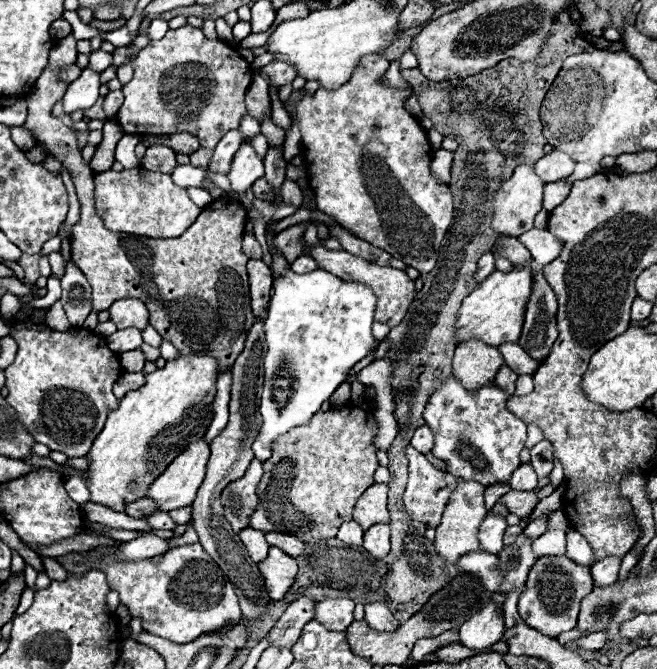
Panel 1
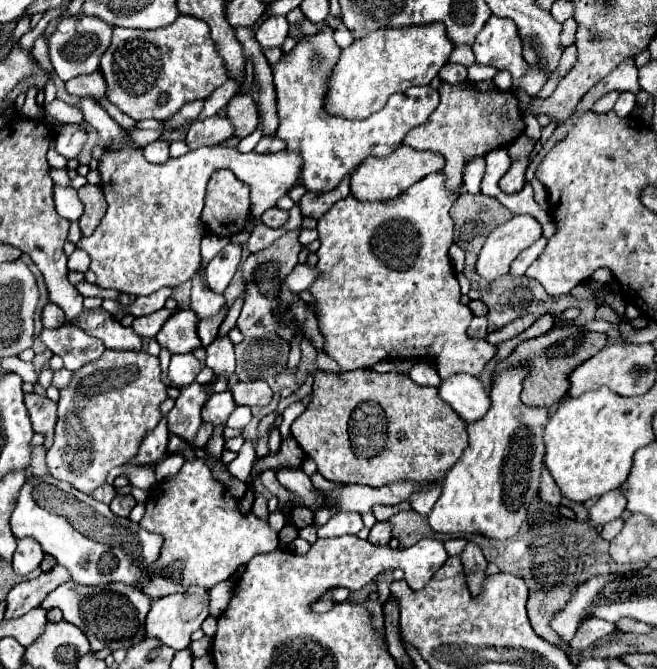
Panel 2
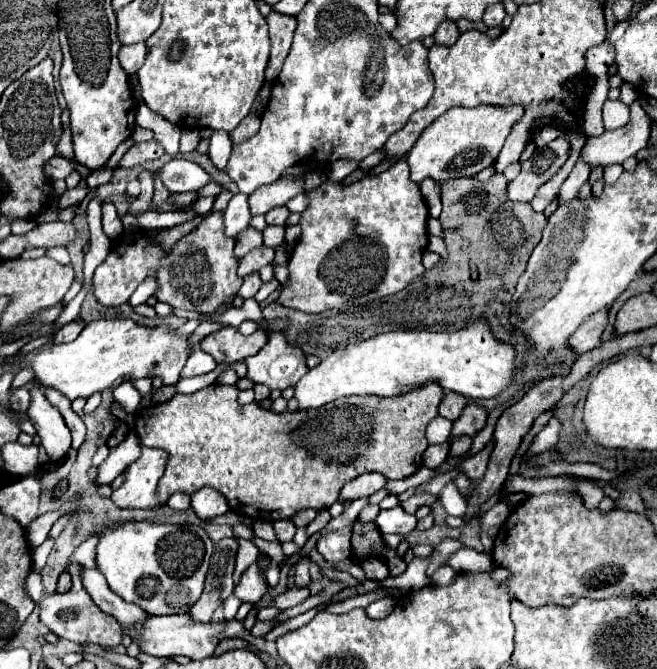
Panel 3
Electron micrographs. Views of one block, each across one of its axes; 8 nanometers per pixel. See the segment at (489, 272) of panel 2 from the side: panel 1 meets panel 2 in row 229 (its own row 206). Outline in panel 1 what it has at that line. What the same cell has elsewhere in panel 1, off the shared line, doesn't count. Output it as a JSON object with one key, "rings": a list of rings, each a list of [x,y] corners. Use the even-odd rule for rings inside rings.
{"rings":[[[520,164],[514,170],[514,174],[502,184],[502,188],[494,196],[494,220],[492,220],[492,228],[496,232],[508,234],[508,236],[520,236],[526,230],[530,230],[534,226],[532,220],[534,220],[536,212],[540,212],[540,208],[542,208],[544,186],[546,186],[546,182],[542,182],[540,176],[536,176],[534,166]]]}

